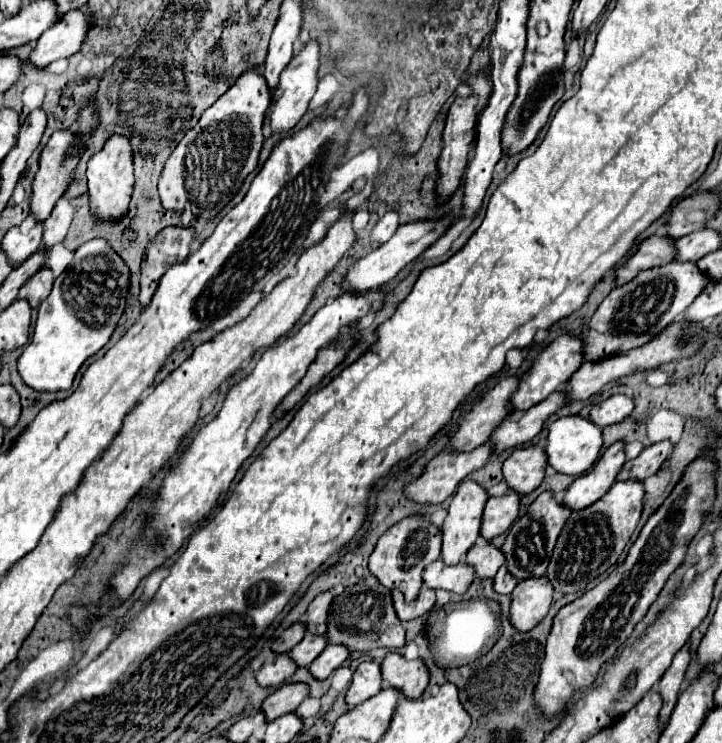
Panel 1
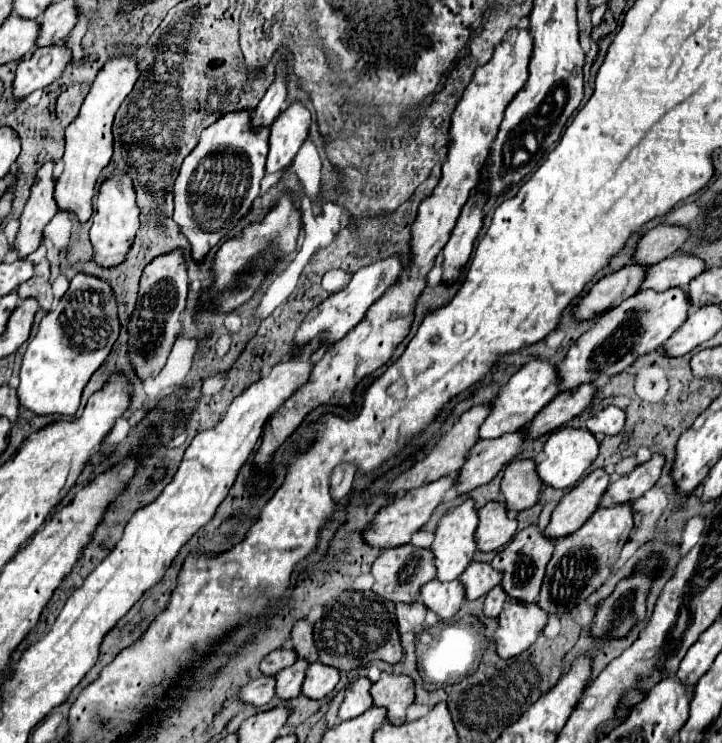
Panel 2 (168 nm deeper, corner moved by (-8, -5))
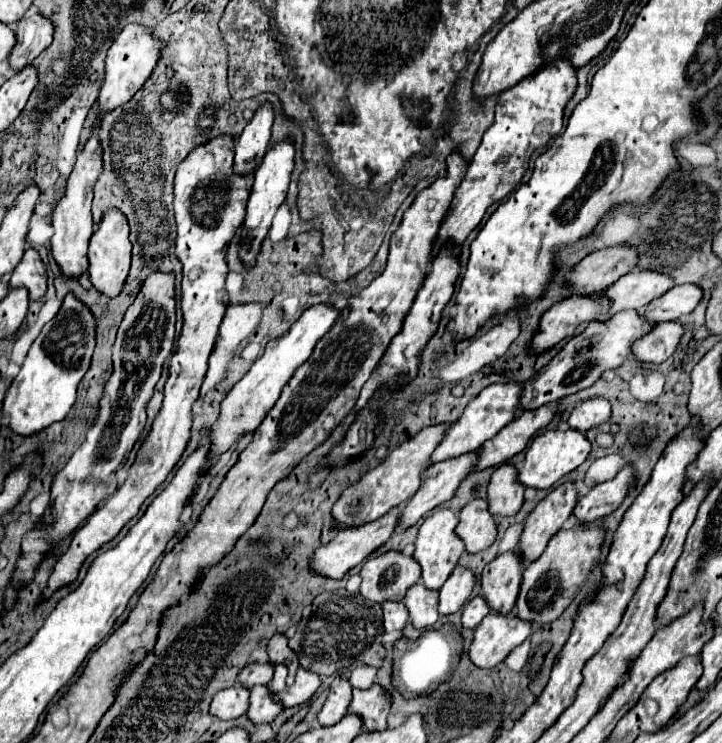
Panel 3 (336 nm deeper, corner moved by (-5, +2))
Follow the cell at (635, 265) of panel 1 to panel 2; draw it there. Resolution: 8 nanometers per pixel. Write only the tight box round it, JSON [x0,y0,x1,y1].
[572,264,646,320]

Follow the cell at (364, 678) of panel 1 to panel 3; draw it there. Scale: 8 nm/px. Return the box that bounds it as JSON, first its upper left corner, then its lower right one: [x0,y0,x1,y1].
[317,679,351,725]

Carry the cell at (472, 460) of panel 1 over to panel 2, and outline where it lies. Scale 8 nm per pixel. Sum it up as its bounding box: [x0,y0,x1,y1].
[364,476,456,550]

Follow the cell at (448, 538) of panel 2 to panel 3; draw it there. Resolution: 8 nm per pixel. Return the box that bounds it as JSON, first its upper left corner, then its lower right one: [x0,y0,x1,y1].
[413,507,465,589]

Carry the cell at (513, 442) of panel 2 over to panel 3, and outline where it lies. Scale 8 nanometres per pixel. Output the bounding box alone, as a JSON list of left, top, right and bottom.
[399,449,479,529]

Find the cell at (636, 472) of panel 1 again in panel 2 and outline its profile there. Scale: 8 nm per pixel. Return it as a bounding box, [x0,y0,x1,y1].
[598,454,664,508]

